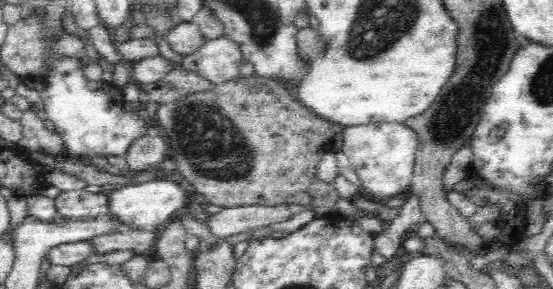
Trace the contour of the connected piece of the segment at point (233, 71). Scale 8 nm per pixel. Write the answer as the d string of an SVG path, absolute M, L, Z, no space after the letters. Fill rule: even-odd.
M220 36L206 40L202 48L182 56L178 64L213 84L221 84L239 77L243 62L238 44L227 36Z

